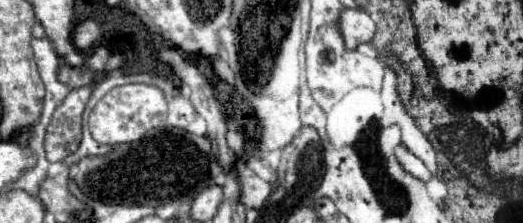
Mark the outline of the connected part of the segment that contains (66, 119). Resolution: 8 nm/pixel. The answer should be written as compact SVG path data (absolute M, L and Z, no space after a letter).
M93 81L91 85L73 89L67 99L55 109L53 121L47 127L45 135L45 151L47 161L63 161L67 155L71 155L79 143L81 143L81 119L85 105L91 97L91 89L99 81Z

